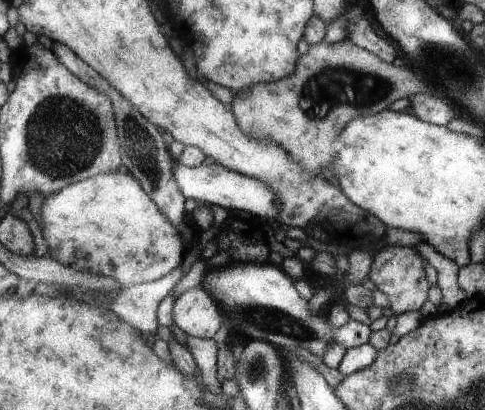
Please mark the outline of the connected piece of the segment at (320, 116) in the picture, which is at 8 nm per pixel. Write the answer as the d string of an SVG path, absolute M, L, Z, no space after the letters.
M343 39L341 41L336 41L336 43L329 45L324 40L322 40L318 45L313 45L309 49L309 52L306 56L300 56L299 62L296 64L296 69L294 73L291 73L288 77L279 79L275 82L268 83L257 83L256 85L248 88L247 90L242 90L239 94L236 94L233 97L232 108L234 112L235 119L238 121L239 126L242 128L244 133L247 133L248 136L264 137L270 136L276 144L282 145L292 157L295 157L296 161L299 161L308 172L315 172L316 174L322 173L322 169L332 170L332 165L335 162L335 155L339 149L339 135L342 133L342 130L348 125L348 122L352 118L357 118L360 116L373 116L382 110L386 110L388 105L394 103L397 99L409 98L411 95L417 93L435 93L428 85L427 82L423 81L423 78L418 77L417 73L412 70L409 70L405 66L394 66L394 64L386 63L384 60L381 60L379 56L374 55L372 52L366 51L364 48L353 44L350 39Z

